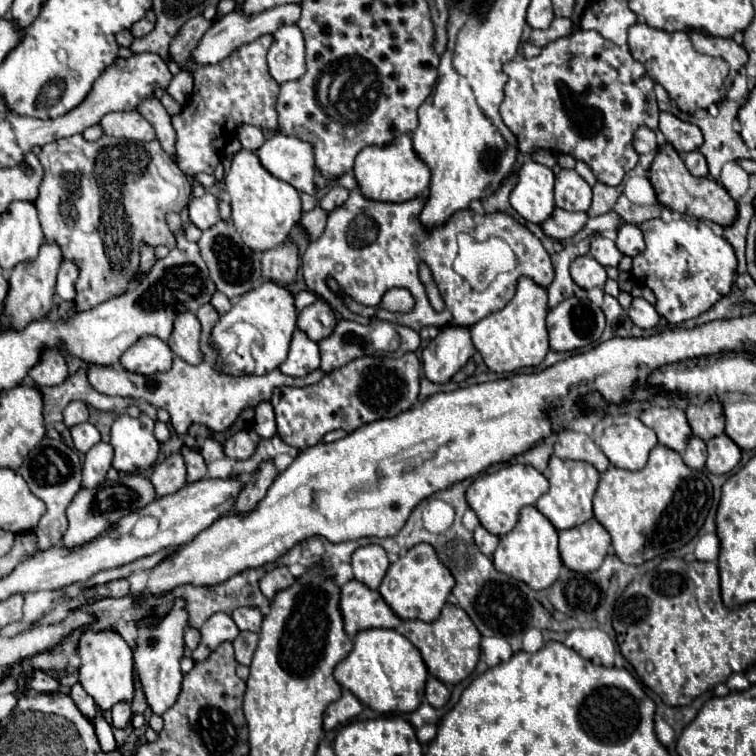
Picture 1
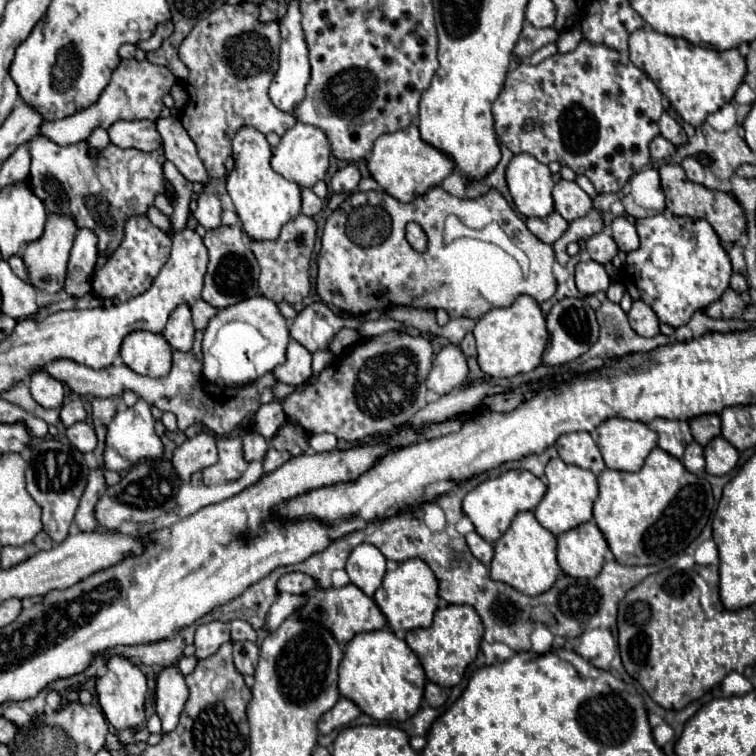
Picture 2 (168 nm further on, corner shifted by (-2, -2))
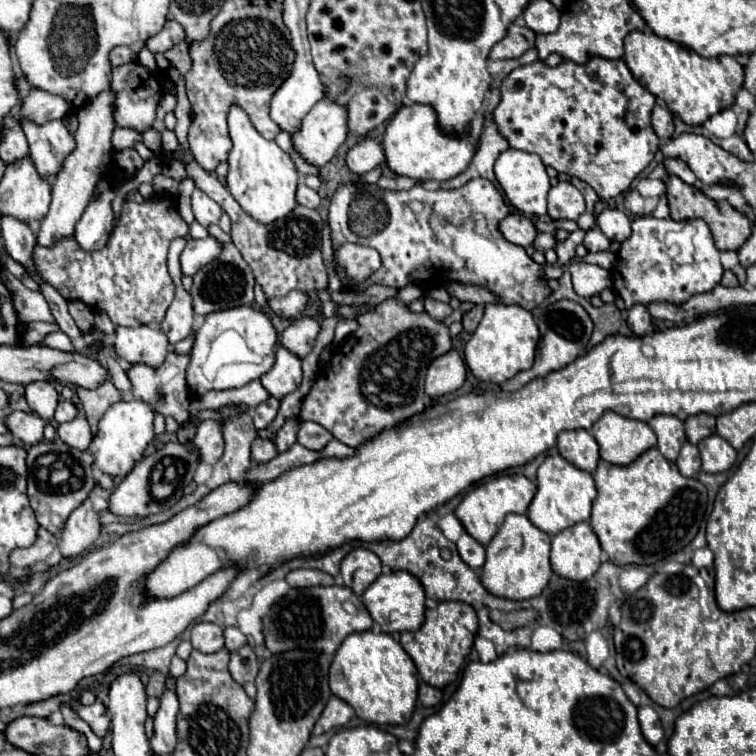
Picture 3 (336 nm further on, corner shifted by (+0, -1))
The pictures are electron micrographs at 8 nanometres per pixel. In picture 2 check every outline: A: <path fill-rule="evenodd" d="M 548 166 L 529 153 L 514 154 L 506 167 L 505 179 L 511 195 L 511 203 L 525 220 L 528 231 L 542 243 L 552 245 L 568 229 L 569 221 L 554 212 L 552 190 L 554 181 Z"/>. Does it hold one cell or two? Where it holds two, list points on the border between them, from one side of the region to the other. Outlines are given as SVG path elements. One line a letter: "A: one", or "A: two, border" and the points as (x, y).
A: two, border (553, 212), (544, 216), (531, 216), (524, 219)

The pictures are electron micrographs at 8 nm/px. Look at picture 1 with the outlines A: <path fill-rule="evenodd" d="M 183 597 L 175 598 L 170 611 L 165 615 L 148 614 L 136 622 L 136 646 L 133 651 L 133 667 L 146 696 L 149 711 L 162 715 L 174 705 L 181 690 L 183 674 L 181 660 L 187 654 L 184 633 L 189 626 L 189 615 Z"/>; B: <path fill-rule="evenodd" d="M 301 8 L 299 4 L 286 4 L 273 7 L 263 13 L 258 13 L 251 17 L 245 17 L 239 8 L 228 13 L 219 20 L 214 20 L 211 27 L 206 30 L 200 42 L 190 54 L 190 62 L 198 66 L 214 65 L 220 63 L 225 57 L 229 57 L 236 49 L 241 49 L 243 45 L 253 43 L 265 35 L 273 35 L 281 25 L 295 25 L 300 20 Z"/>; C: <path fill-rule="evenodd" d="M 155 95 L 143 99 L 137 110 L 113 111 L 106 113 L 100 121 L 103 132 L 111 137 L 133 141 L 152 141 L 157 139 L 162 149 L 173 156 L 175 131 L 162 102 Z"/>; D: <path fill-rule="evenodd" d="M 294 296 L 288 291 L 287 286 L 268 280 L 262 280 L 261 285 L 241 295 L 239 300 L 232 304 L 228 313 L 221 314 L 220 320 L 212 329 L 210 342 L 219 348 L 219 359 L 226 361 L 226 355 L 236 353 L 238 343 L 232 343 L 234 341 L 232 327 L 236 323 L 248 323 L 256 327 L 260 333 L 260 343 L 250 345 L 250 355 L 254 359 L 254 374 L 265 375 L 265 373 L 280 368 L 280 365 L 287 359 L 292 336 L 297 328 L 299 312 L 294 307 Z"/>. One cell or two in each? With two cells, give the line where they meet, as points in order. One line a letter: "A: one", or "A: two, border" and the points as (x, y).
A: one
B: one
C: two, border (136, 110), (153, 126), (157, 138)
D: one

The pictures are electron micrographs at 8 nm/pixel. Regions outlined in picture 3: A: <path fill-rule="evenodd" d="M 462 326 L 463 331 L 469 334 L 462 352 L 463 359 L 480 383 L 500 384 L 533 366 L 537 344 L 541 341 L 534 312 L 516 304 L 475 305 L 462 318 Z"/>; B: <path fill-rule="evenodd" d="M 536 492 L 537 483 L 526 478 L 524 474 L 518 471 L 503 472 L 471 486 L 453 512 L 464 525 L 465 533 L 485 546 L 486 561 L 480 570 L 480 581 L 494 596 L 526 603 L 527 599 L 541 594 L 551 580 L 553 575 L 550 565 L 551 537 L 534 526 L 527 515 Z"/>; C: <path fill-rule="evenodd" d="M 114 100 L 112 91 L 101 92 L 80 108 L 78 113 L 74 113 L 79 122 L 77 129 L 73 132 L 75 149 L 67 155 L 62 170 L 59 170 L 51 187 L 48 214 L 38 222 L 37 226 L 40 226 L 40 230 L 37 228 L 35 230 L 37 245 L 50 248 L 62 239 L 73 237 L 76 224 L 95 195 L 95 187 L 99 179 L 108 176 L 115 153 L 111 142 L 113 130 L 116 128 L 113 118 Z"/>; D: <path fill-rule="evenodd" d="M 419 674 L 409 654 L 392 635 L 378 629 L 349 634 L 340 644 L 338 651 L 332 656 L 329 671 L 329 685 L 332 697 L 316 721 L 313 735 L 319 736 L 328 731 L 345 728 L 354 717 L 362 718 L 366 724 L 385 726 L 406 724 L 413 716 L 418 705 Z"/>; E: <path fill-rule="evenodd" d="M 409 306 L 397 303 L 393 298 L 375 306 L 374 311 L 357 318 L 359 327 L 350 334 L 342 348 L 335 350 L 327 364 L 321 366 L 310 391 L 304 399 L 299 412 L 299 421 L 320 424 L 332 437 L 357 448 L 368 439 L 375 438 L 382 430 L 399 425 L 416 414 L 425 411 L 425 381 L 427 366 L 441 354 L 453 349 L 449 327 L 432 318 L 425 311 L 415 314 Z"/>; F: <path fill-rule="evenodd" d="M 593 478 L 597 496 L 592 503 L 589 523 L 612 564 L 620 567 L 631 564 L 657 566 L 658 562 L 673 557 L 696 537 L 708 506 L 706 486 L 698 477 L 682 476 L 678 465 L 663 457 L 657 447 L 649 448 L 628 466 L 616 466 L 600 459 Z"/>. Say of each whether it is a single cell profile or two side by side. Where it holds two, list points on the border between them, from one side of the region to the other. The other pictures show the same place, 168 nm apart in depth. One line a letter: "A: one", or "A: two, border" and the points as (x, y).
A: two, border (485, 305), (475, 330), (469, 335)
B: two, border (526, 514), (508, 513), (486, 546)
C: one
D: two, border (333, 695), (345, 701), (355, 715)
E: one
F: one

